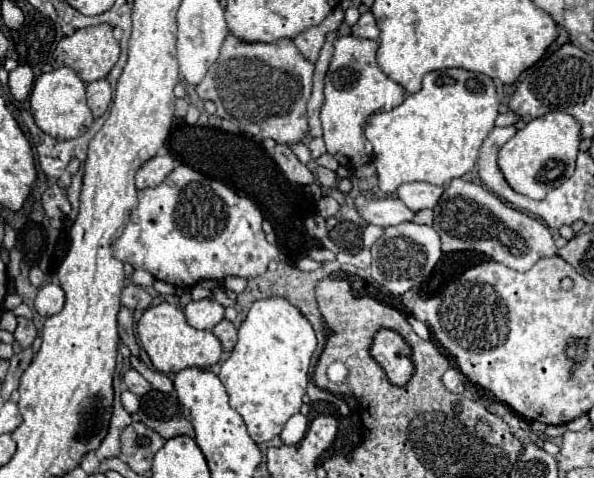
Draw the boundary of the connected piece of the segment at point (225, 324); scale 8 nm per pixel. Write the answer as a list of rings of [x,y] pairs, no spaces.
[[[223,319],[221,323],[217,323],[217,325],[215,325],[213,333],[215,333],[215,335],[217,335],[217,339],[221,341],[221,345],[223,345],[223,351],[225,351],[225,353],[229,353],[229,351],[235,347],[235,343],[237,343],[237,329],[233,327],[233,323],[231,323],[231,321]]]

